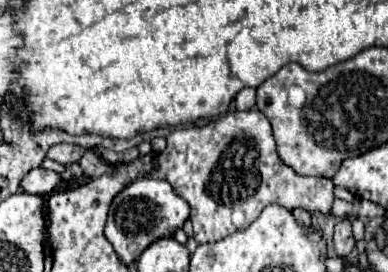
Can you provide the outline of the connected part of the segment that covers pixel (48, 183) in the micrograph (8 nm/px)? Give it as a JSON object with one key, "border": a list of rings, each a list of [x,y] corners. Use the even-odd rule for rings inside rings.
{"border":[[[35,168],[29,174],[25,174],[23,182],[21,182],[21,190],[29,192],[29,194],[37,194],[37,196],[47,196],[53,192],[53,188],[59,184],[59,174],[53,170],[45,170],[45,168]]]}

